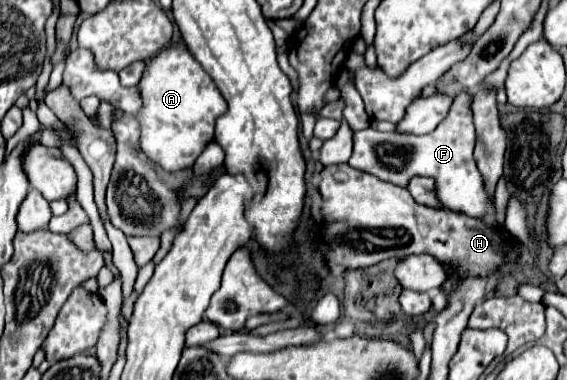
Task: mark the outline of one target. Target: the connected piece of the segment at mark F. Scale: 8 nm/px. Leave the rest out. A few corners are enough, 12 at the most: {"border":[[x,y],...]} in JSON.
{"border":[[470,95],[426,135],[356,131],[350,167],[486,221],[494,197],[472,157]]}

